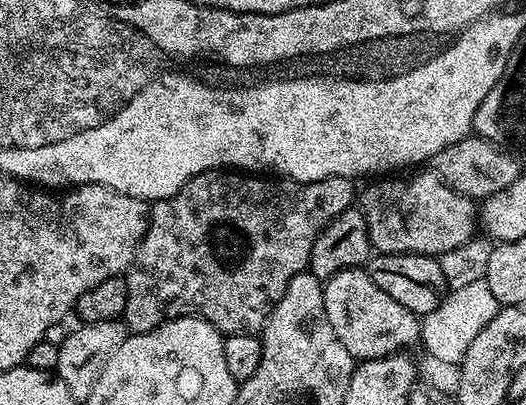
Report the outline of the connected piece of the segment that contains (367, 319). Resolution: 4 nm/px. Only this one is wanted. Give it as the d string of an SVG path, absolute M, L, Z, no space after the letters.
M363 267L342 270L323 285L326 318L330 318L338 342L357 361L395 356L421 343L421 317L406 310L402 302L394 302L386 290L378 290Z

